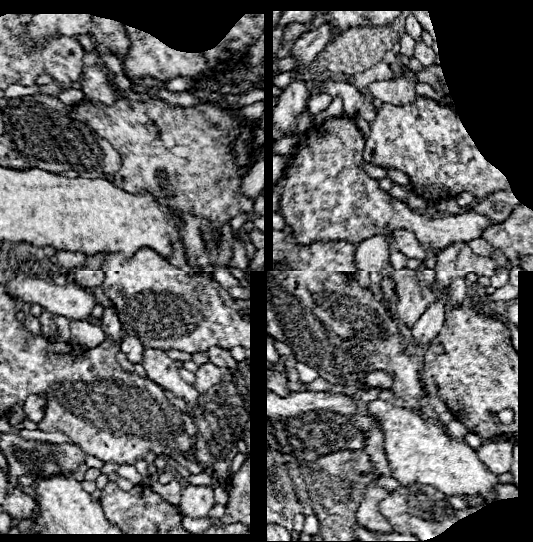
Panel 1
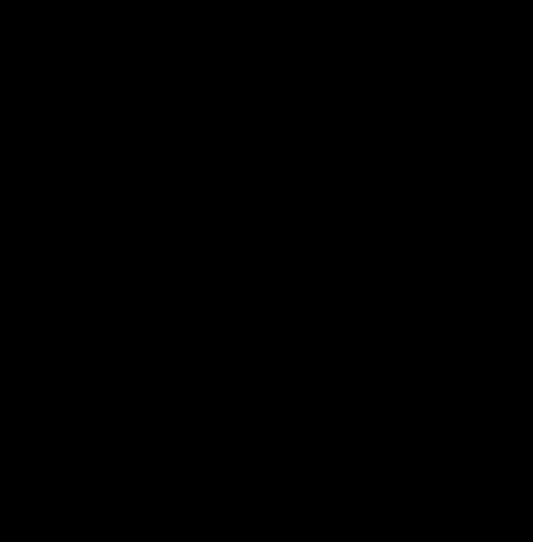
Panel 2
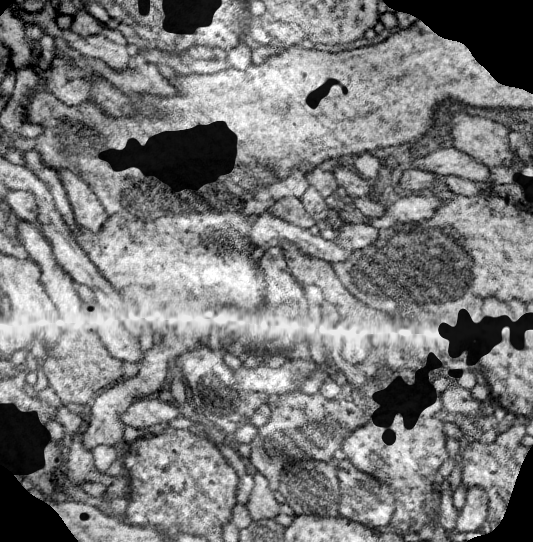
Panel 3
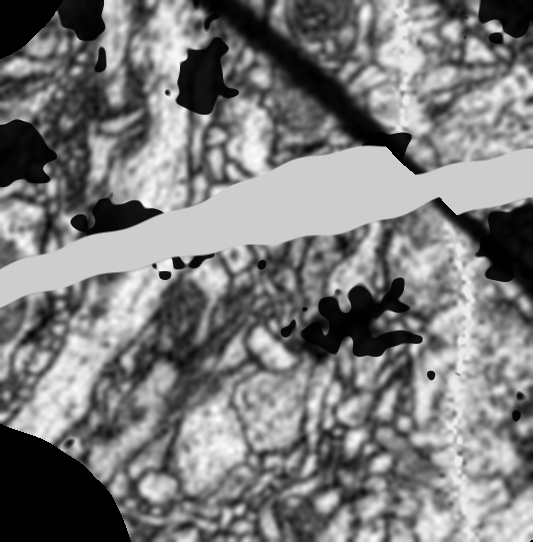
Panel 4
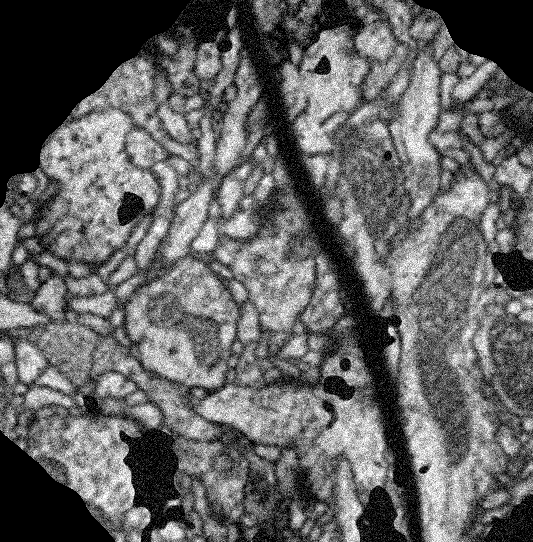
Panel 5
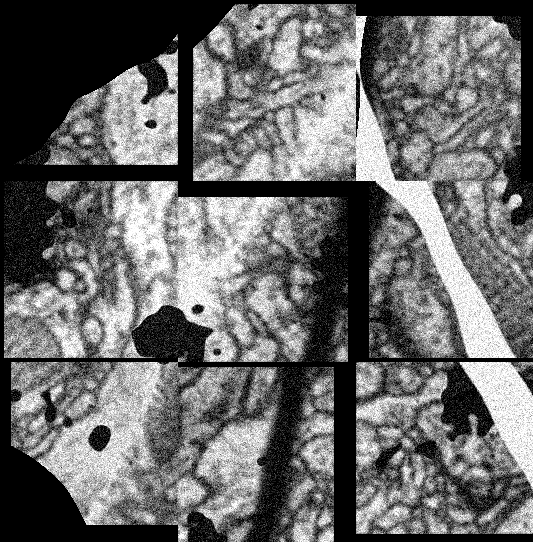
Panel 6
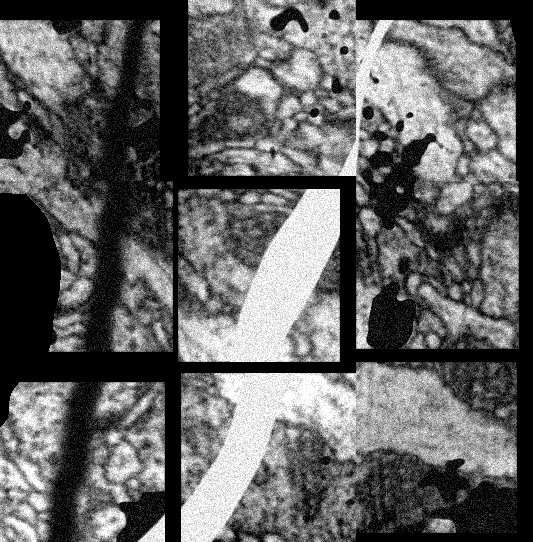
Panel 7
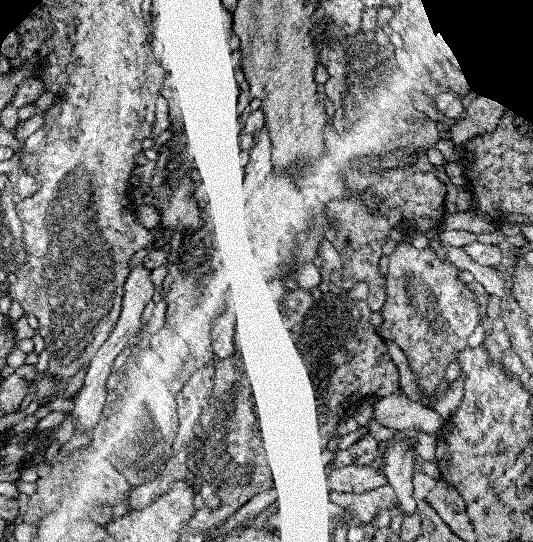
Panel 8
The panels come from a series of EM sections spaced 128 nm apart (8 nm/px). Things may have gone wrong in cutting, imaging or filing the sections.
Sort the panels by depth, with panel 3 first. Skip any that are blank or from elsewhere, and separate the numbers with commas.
3, 6, 4, 5, 8, 1, 7

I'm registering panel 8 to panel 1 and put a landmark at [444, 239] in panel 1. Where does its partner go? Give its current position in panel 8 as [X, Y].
[411, 474]

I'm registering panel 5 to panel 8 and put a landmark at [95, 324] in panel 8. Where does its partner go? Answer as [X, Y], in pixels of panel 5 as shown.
[418, 277]

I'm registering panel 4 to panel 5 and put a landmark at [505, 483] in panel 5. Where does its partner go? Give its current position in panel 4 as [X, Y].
[132, 13]

